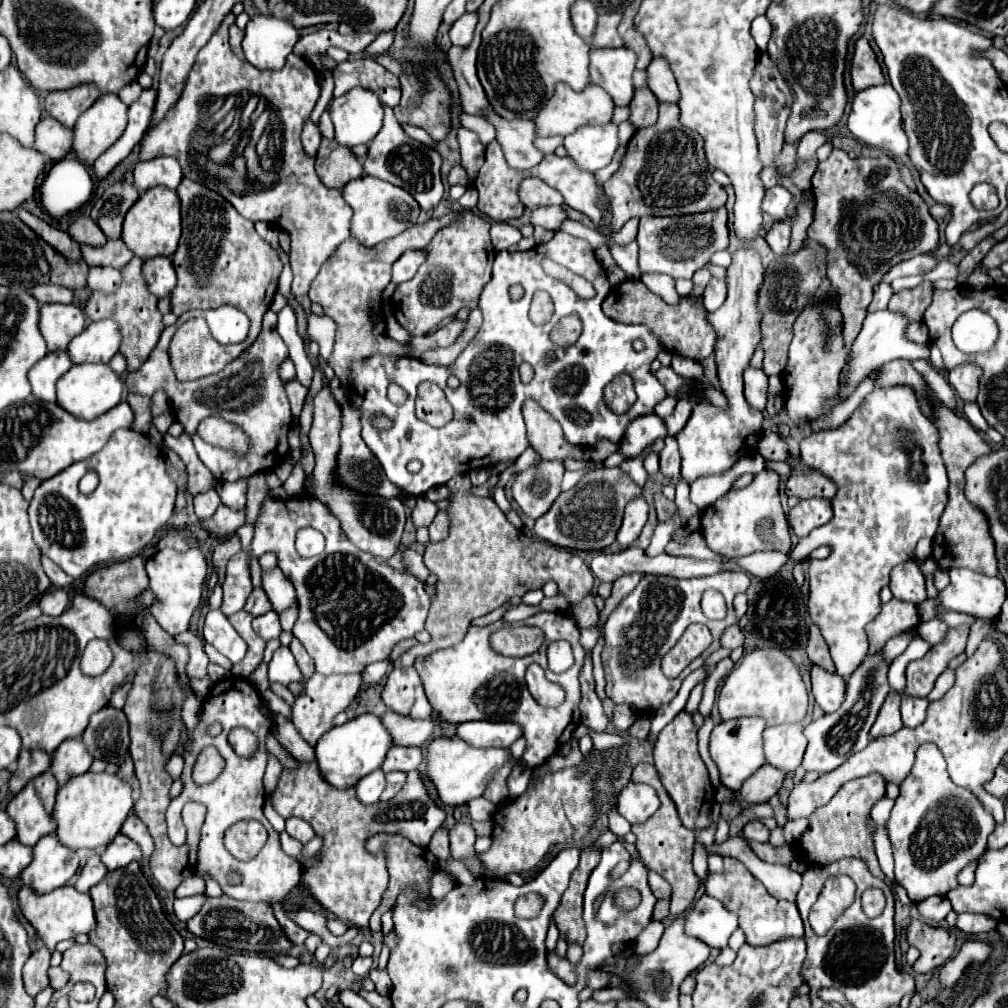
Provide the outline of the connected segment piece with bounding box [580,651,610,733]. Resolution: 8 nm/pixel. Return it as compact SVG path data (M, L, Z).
M586 651L586 659L580 671L580 687L582 687L582 723L596 731L596 733L606 733L610 729L610 719L606 717L602 709L602 701L596 695L596 683L594 683L594 673L592 673L592 653Z

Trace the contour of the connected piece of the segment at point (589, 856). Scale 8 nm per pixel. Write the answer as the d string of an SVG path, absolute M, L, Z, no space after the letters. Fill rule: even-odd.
M590 847L590 853L586 853L584 859L574 869L570 885L564 891L560 905L554 913L554 921L560 929L560 933L568 935L568 941L584 943L586 938L585 924L582 921L582 895L584 895L588 877L598 863L600 863L600 849Z

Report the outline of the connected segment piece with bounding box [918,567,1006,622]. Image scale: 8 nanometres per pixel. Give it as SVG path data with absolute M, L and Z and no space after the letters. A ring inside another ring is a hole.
M954 567L949 570L950 583L936 601L926 601L918 605L919 615L922 622L936 617L936 605L942 605L950 611L958 611L958 613L968 613L968 615L978 615L978 617L996 617L1000 615L1000 607L1006 599L1006 589L1004 589L1004 581L998 577L986 577L982 573L976 573L972 569L966 567ZM926 605L926 609L924 609Z

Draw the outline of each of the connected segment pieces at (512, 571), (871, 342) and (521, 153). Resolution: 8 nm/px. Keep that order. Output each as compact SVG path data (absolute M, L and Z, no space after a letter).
M456 475L448 483L450 495L450 517L452 517L452 529L450 537L434 545L434 559L424 559L424 565L428 567L430 575L436 575L434 583L434 613L430 613L426 621L426 629L430 629L432 641L428 647L452 647L454 643L460 643L470 629L472 621L494 611L502 603L506 603L510 597L524 597L530 589L540 589L546 581L556 581L558 589L570 599L570 605L582 597L582 593L590 593L594 585L594 575L590 573L588 565L574 553L570 553L564 547L556 547L538 539L530 539L520 529L516 529L506 515L498 509L498 505L490 497L474 497L470 495L470 477L468 475Z
M890 309L868 313L858 339L852 345L854 357L852 357L852 363L850 363L850 385L848 385L846 391L840 387L838 401L844 401L868 373L872 373L876 367L880 367L880 365L884 365L884 363L888 363L892 359L908 359L908 361L912 361L912 359L928 359L930 357L928 345L916 345L906 337L908 323L910 321L908 321L908 317L904 313L894 313Z
M488 111L486 119L496 127L496 139L504 149L504 157L514 169L530 169L538 165L544 153L534 145L536 125L528 119L506 121L496 113Z

